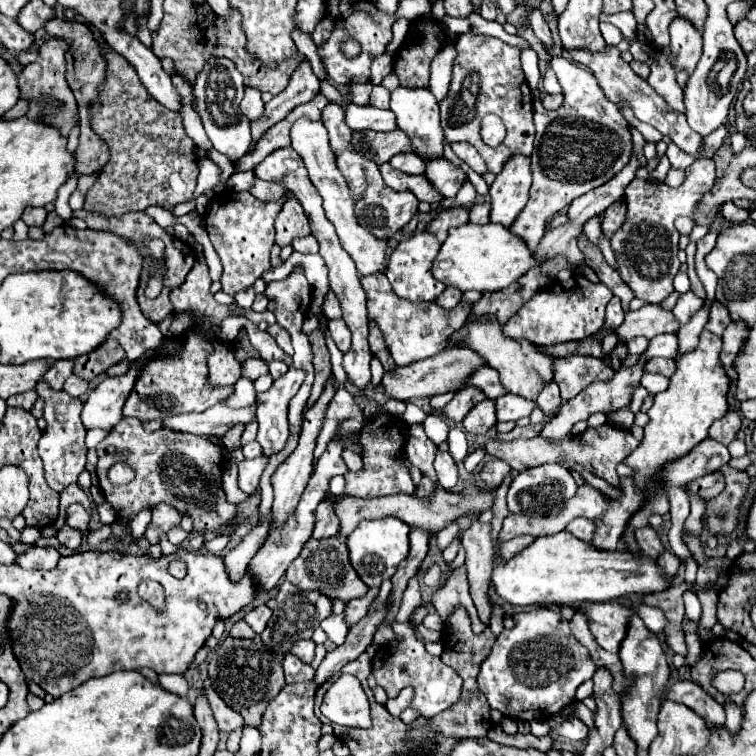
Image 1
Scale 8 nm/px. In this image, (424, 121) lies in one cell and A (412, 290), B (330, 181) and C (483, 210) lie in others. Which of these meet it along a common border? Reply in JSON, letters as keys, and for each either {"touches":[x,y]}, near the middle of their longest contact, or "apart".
{"A":"apart","B":"apart","C":"apart"}

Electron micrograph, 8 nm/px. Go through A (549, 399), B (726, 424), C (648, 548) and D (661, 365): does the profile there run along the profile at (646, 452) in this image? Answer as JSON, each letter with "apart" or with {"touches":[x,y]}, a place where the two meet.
{"A":"apart","B":{"touches":[716,420]},"C":{"touches":[633,536]},"D":{"touches":[675,367]}}

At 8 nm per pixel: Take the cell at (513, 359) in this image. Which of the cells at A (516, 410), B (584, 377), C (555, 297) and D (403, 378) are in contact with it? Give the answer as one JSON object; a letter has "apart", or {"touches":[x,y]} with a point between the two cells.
{"A":{"touches":[522,395]},"B":{"touches":[554,369]},"C":{"touches":[520,338]},"D":{"touches":[474,352]}}

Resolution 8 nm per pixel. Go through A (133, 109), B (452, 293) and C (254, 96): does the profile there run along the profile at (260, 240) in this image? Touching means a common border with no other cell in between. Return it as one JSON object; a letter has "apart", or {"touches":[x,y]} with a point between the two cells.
{"A":"apart","B":"apart","C":"apart"}

